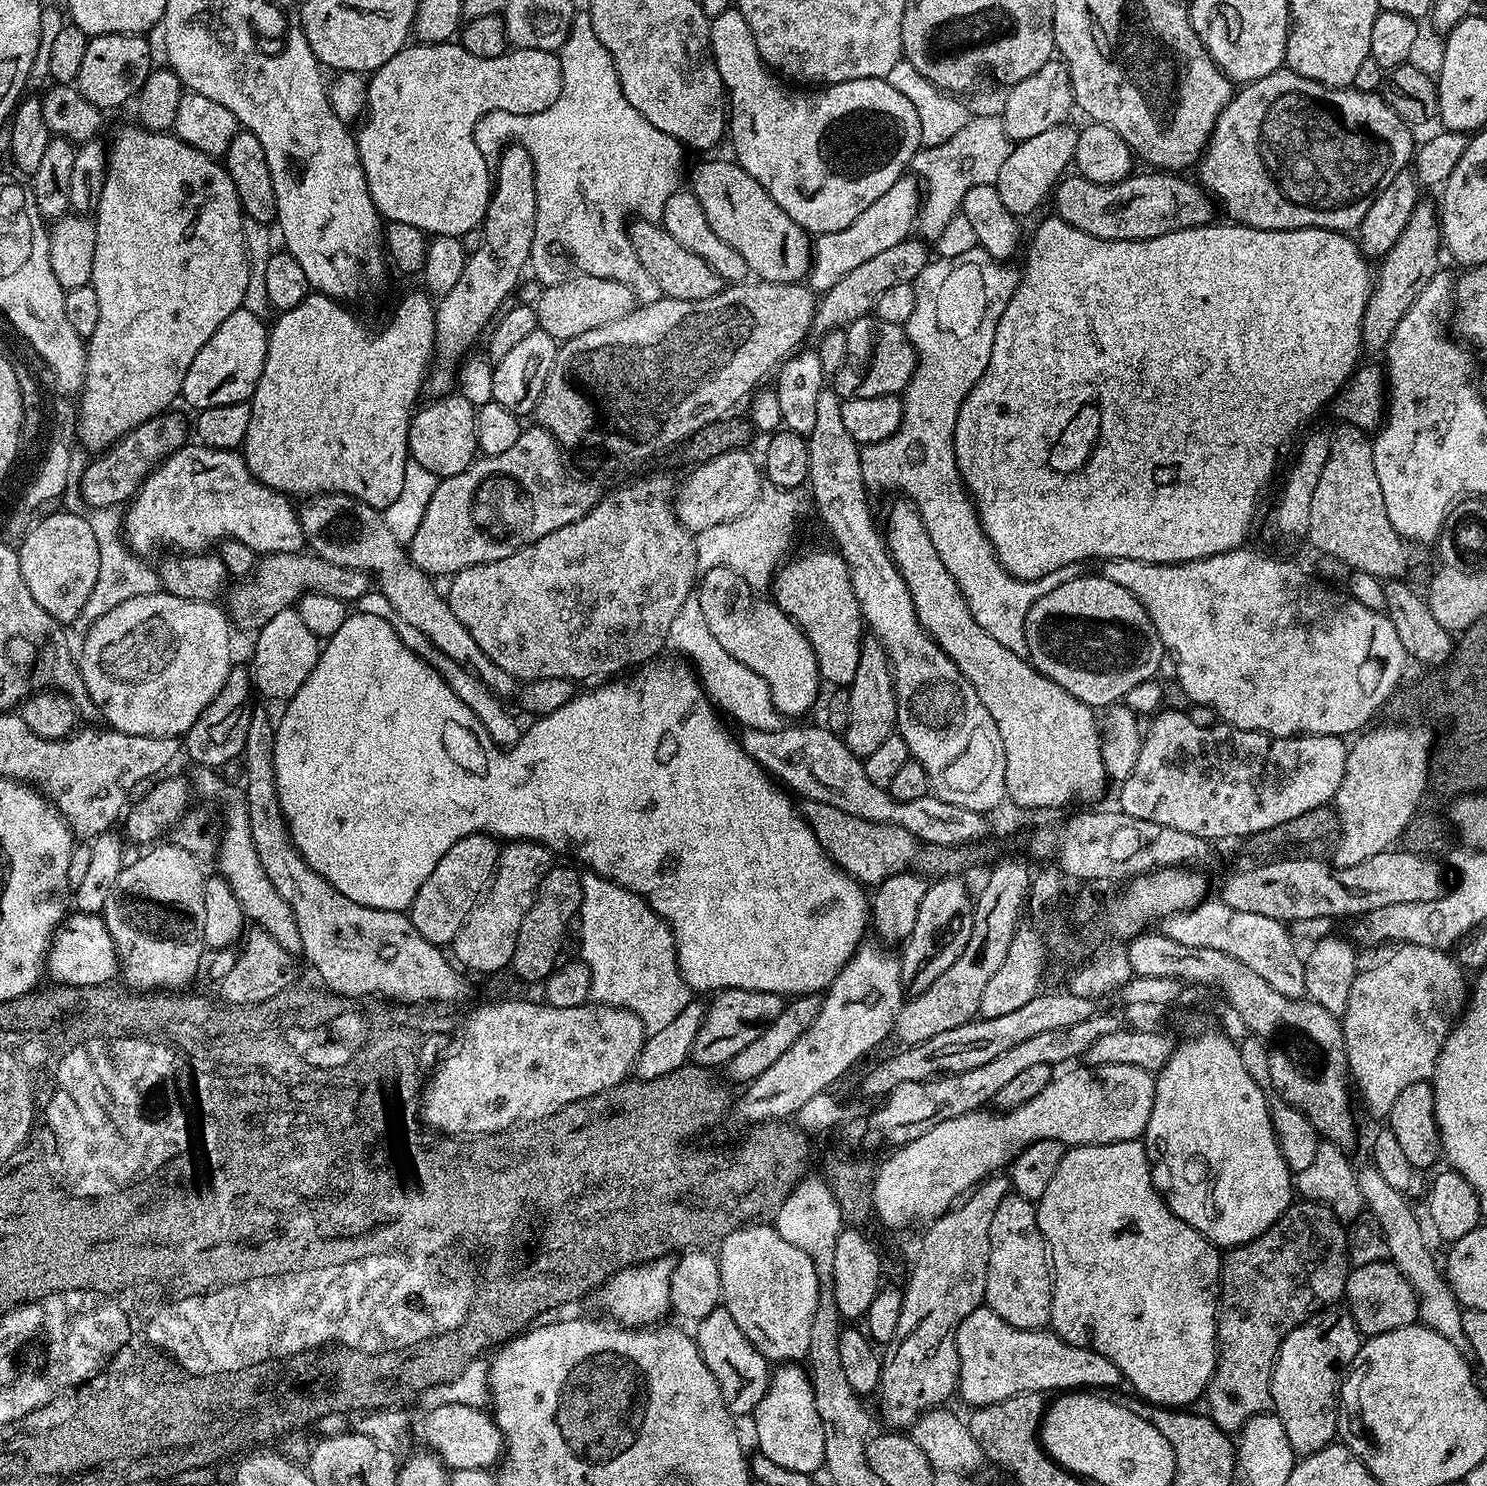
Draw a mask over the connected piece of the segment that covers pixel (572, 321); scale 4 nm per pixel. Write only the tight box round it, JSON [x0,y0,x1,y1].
[534,274,638,342]

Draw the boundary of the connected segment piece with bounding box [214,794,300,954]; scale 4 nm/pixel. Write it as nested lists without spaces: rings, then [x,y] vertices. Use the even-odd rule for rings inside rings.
[[[236,794],[224,804],[224,820],[222,816],[222,831],[220,833],[220,850],[214,861],[218,866],[219,875],[223,876],[224,883],[230,886],[234,898],[238,898],[238,906],[245,917],[253,925],[259,926],[269,932],[289,954],[300,952],[300,935],[294,914],[290,906],[274,890],[274,882],[262,870],[262,861],[258,859],[258,850],[254,850],[254,838],[250,835],[250,814],[243,795]]]

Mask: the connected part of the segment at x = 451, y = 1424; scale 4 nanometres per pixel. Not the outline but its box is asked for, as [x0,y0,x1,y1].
[423,1405,504,1469]

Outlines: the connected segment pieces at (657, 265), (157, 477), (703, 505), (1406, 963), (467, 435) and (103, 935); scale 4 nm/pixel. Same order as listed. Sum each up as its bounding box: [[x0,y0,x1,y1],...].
[[627,218,726,300],[122,442,305,558],[674,450,762,534],[1342,943,1470,1118],[408,394,477,478],[46,911,118,986]]

